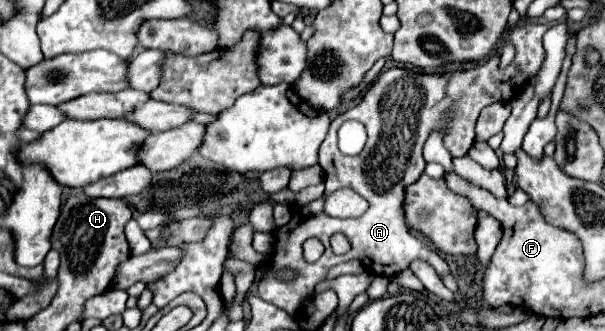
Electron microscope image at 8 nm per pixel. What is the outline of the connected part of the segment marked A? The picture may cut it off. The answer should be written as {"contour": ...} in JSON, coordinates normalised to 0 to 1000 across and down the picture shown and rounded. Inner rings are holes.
{"contour":[[[891,66],[848,79],[835,103],[831,133],[841,127],[851,133],[855,169],[835,211],[825,205],[825,169],[815,169],[772,218],[752,218],[752,224],[729,224],[729,230],[689,224],[666,205],[646,205],[640,218],[630,218],[630,230],[623,236],[623,248],[617,248],[617,260],[600,290],[600,302],[587,326],[574,332],[570,344],[557,350],[547,369],[544,411],[531,435],[531,502],[537,514],[537,586],[527,604],[507,616],[504,628],[507,647],[501,647],[498,677],[488,683],[481,701],[474,701],[471,725],[455,725],[455,761],[448,779],[451,798],[445,798],[445,822],[438,828],[438,846],[428,858],[428,900],[455,918],[458,931],[478,949],[488,949],[498,912],[521,876],[521,864],[531,846],[540,840],[540,822],[554,798],[583,779],[597,785],[607,822],[640,834],[640,840],[650,840],[653,828],[673,816],[676,798],[689,779],[709,792],[726,834],[742,828],[745,816],[739,792],[726,773],[726,761],[716,755],[696,707],[679,707],[679,689],[673,683],[669,640],[666,640],[669,562],[683,556],[699,526],[699,465],[696,465],[699,429],[706,423],[709,399],[716,399],[719,387],[736,387],[736,417],[742,417],[745,471],[755,477],[775,459],[775,447],[782,441],[782,417],[785,417],[782,387],[792,338],[805,314],[845,302],[848,278],[855,284],[858,266],[878,230],[888,224],[888,205],[894,205],[894,181],[901,175],[894,121],[904,91],[907,73],[891,73]],[[577,356],[600,369],[610,405],[610,429],[593,471],[567,471],[554,435],[560,381]],[[564,562],[583,568],[610,610],[610,634],[597,659],[564,665],[564,659],[547,659],[534,640],[537,598],[547,580],[560,574]],[[554,701],[567,701],[580,725],[580,755],[570,773],[554,773],[544,755],[544,719]],[[514,713],[527,719],[537,743],[537,767],[524,792],[504,792],[501,767],[494,767],[501,731]],[[464,810],[494,816],[494,834],[481,852],[471,852],[458,834]]]}

